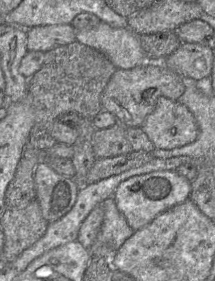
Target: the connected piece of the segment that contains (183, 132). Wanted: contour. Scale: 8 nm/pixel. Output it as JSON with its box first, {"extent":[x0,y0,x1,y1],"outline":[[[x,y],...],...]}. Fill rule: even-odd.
{"extent":[141,97,199,150],"outline":[[[166,97],[158,98],[154,111],[146,117],[141,129],[156,149],[163,150],[188,145],[199,135],[198,124],[188,108]]]}

